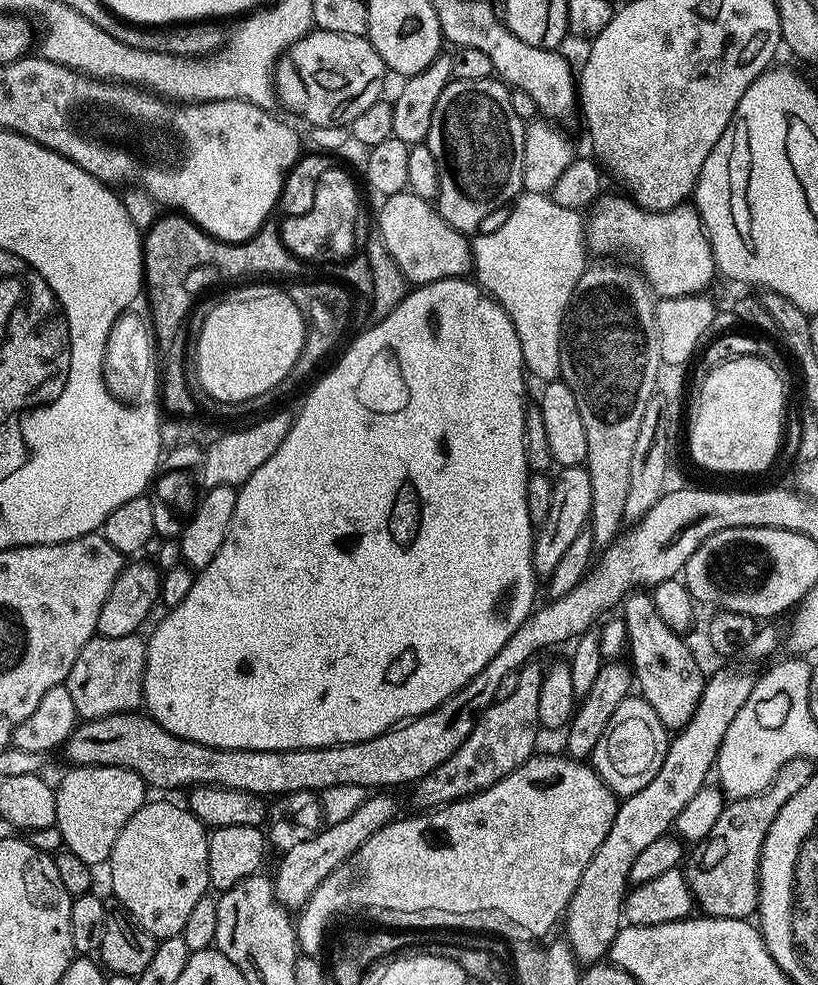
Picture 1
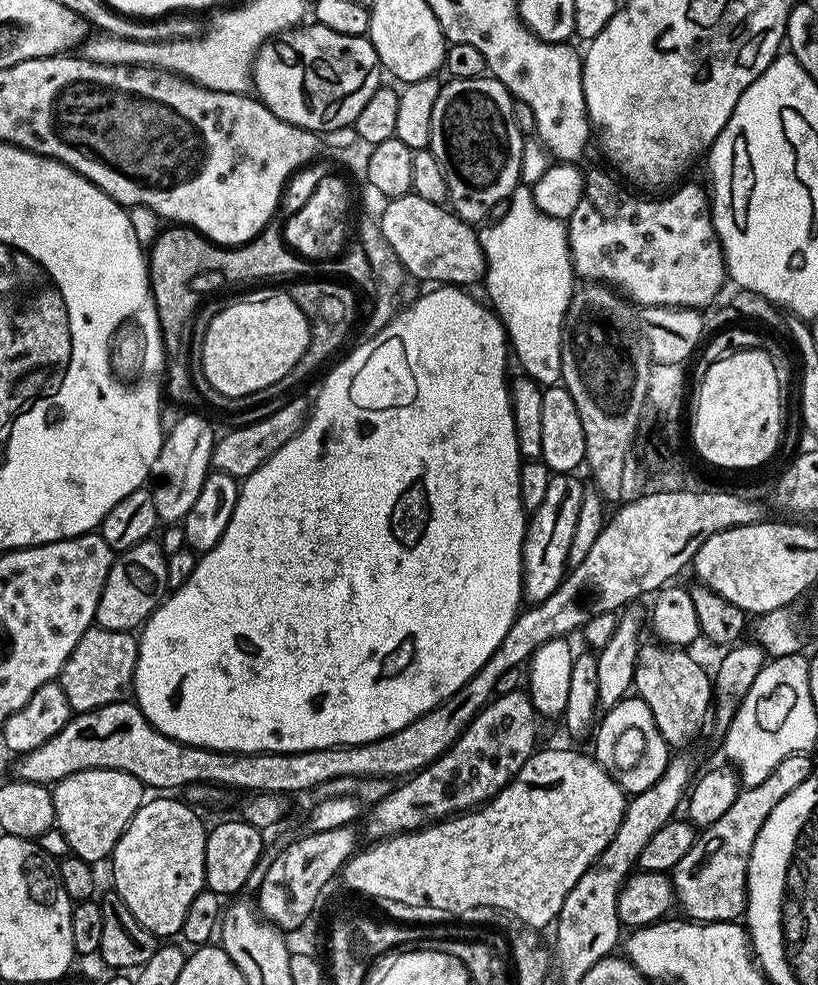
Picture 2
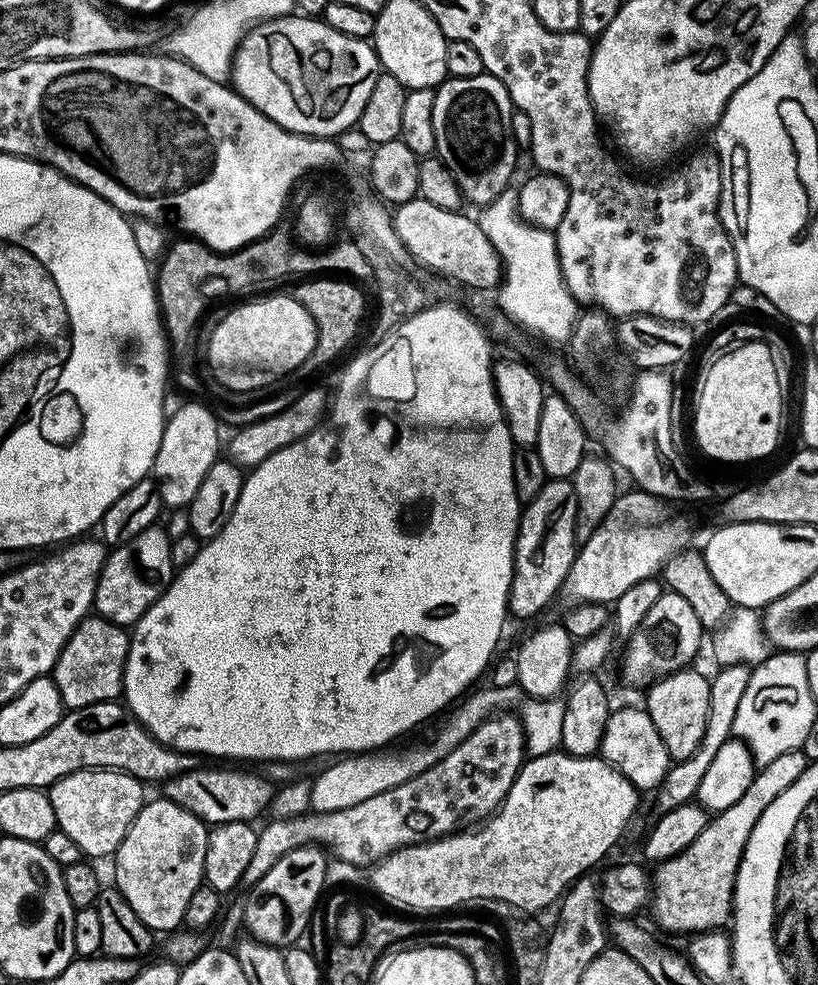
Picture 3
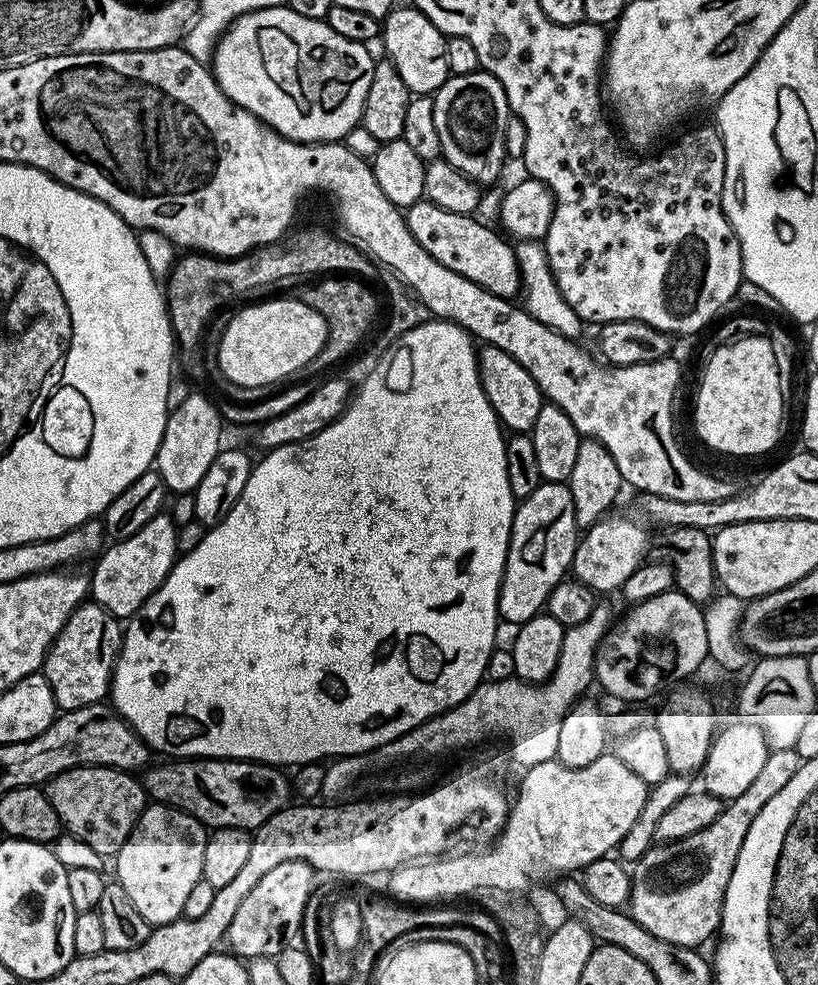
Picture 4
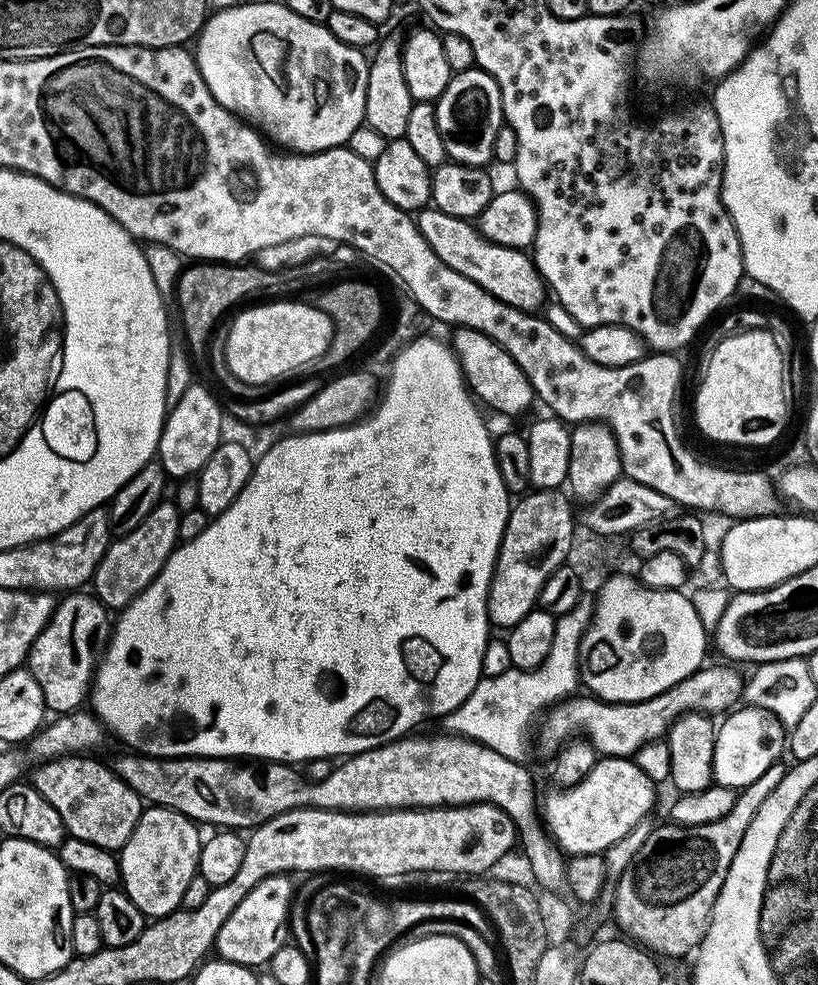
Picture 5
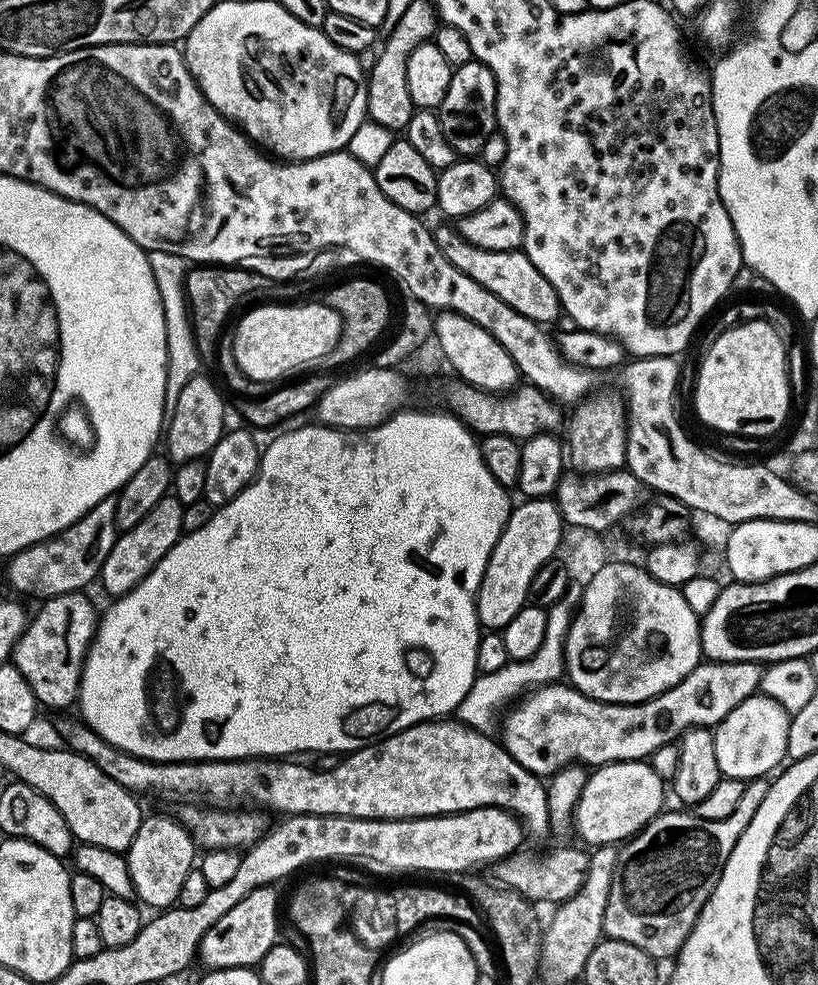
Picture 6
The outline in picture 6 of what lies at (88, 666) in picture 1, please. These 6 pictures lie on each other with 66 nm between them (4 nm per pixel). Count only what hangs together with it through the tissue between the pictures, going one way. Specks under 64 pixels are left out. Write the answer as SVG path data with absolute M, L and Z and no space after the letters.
M71 592L70 594L62 594L61 596L49 596L43 601L44 604L40 609L35 613L31 613L28 625L24 627L24 633L18 638L18 642L12 648L12 655L10 657L10 663L16 667L17 670L22 674L22 678L26 678L26 682L30 686L30 690L34 690L34 698L36 699L37 705L43 706L44 704L48 708L64 708L60 710L68 710L68 708L77 703L78 697L80 695L80 675L84 669L84 659L88 653L88 647L92 645L92 638L96 635L96 626L98 623L98 608L92 605L92 600L88 597L88 594L84 592Z

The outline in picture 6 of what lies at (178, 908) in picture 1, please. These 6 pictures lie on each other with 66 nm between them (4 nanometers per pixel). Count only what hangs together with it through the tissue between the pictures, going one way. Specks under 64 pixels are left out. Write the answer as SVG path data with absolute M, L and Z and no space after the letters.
M145 815L126 855L135 899L141 905L149 904L150 907L156 908L152 910L167 910L179 901L182 882L186 882L186 874L194 871L194 865L198 860L198 845L193 840L191 832L175 815Z

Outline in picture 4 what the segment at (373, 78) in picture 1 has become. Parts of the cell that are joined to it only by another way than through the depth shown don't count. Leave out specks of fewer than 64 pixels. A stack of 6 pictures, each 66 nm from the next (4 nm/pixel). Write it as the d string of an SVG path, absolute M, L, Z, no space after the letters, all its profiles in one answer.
M281 6L254 10L246 13L245 16L239 16L216 43L216 51L212 53L210 67L212 75L215 76L220 89L226 94L226 98L230 98L235 104L242 106L250 114L254 114L256 119L268 125L269 128L273 128L279 136L284 136L287 140L296 140L300 144L327 144L343 141L347 133L361 123L366 94L370 90L370 78L374 74L376 65L374 56L371 56L368 51L370 51L369 45L350 42L350 38L342 38L342 34L334 34L334 30L330 30L327 19L302 18L302 14L298 14L293 8Z

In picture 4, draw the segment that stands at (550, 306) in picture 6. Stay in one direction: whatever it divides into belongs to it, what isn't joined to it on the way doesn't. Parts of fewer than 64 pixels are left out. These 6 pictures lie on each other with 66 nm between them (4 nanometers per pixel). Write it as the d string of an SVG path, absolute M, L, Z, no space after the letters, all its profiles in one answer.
M426 199L407 209L406 219L410 234L414 234L418 246L422 246L422 250L426 250L434 262L442 262L442 266L490 290L490 294L498 294L507 300L521 295L521 276L515 247L483 219L475 215L450 214L450 210L442 210L442 206L434 206Z

